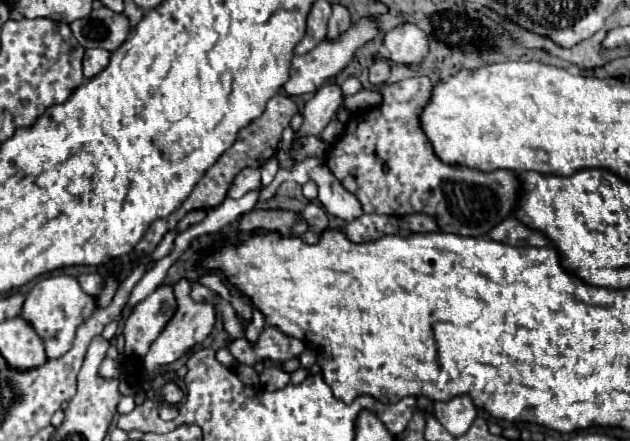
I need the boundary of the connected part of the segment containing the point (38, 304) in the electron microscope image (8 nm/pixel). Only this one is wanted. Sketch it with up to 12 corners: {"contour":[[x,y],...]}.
{"contour":[[50,275],[28,293],[20,315],[46,355],[70,349],[94,297],[74,277]]}

